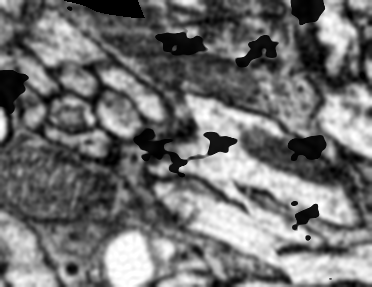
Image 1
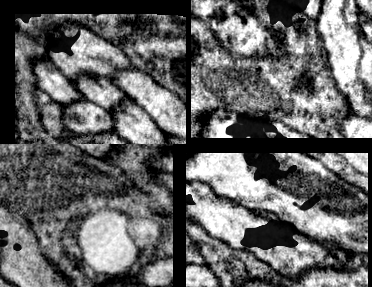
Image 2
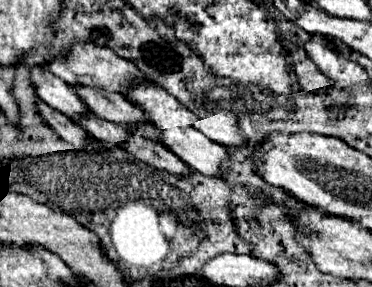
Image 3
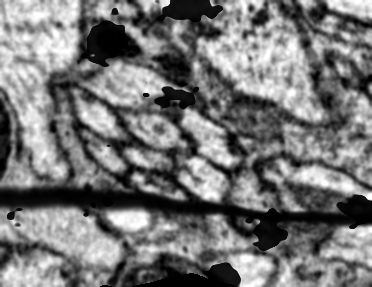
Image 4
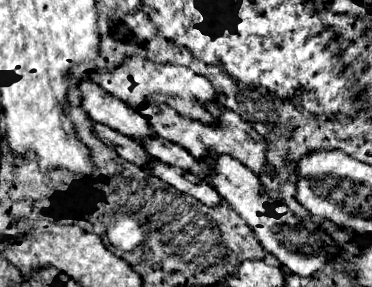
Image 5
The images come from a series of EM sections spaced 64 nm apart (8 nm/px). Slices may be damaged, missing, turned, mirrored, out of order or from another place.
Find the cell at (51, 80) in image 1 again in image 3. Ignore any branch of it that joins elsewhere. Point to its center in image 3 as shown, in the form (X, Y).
(65, 98)

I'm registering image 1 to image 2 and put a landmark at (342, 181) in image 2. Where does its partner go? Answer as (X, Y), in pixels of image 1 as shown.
(335, 160)

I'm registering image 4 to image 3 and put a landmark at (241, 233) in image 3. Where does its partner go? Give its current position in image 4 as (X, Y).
(225, 226)

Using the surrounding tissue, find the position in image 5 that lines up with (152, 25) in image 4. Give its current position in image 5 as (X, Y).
(149, 15)

